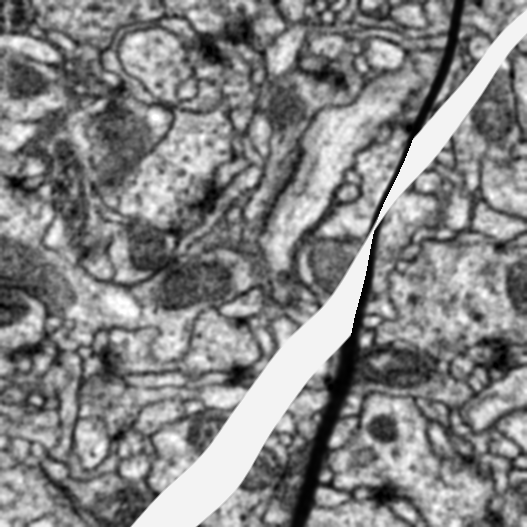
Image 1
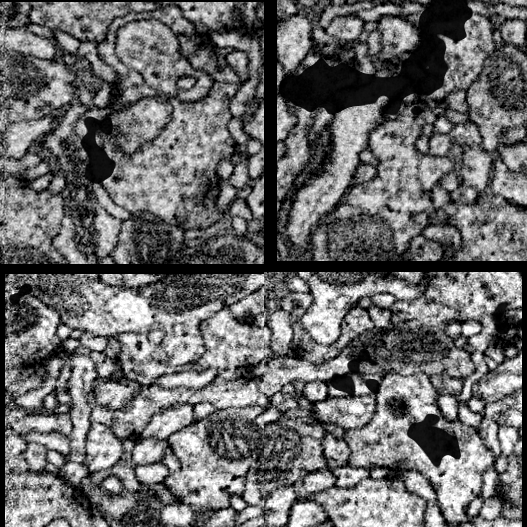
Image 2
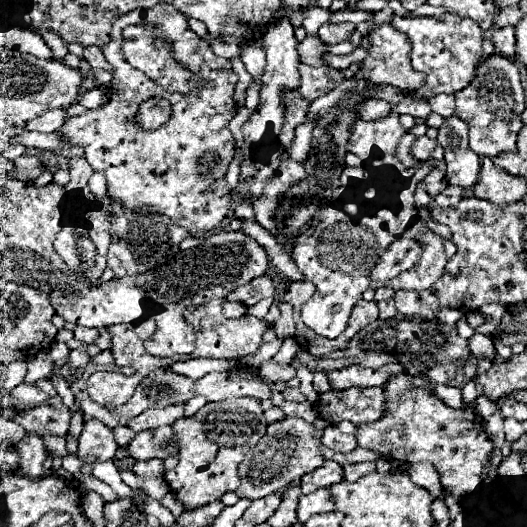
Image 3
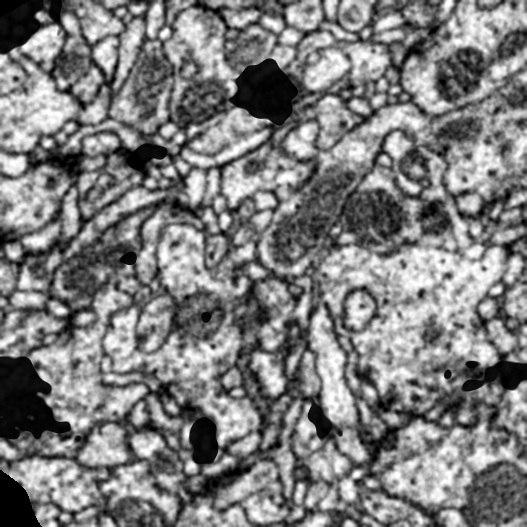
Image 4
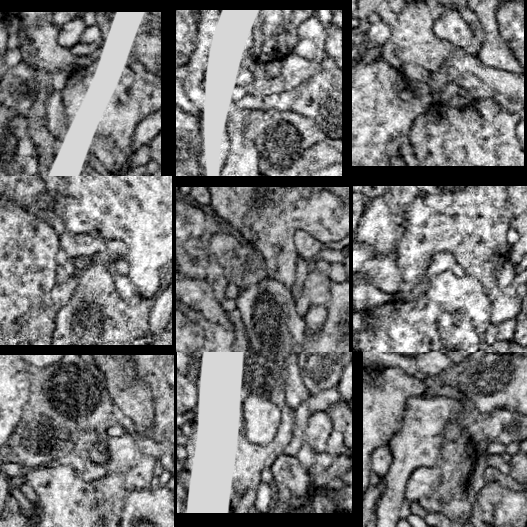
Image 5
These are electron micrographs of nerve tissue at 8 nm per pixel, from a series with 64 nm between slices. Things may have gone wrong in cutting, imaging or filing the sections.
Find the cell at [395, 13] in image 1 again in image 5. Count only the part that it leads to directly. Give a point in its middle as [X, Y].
[382, 458]

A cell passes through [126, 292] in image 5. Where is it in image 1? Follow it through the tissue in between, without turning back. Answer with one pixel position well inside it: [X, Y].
[9, 135]

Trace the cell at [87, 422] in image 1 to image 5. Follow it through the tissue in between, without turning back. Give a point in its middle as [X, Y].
[319, 427]

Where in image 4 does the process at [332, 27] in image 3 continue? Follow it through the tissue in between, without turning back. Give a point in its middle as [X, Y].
[316, 491]

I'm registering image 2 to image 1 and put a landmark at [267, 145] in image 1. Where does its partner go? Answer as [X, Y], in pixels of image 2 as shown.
[282, 129]

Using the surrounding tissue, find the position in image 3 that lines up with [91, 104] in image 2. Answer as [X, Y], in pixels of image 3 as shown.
[91, 102]

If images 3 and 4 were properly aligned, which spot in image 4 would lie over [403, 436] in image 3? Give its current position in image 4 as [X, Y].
[49, 184]

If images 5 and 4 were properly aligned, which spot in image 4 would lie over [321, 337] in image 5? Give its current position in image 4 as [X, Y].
[282, 182]

